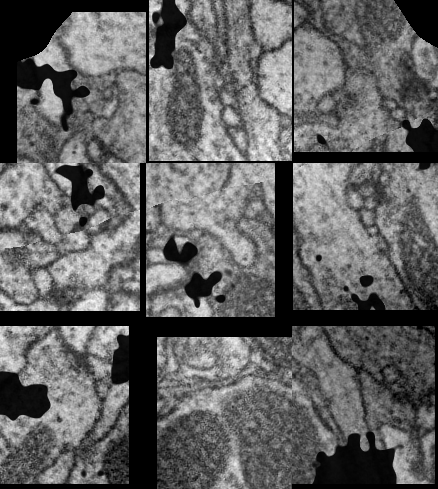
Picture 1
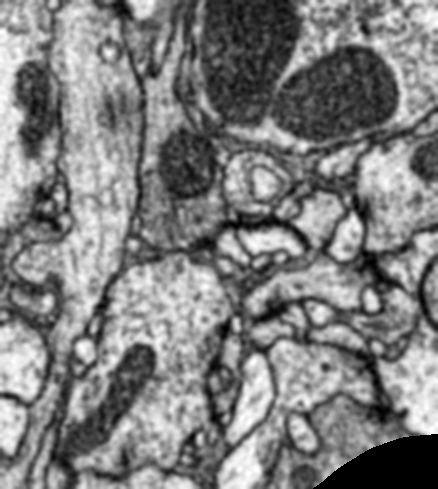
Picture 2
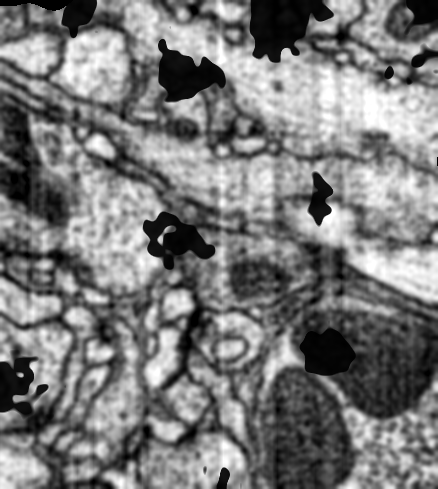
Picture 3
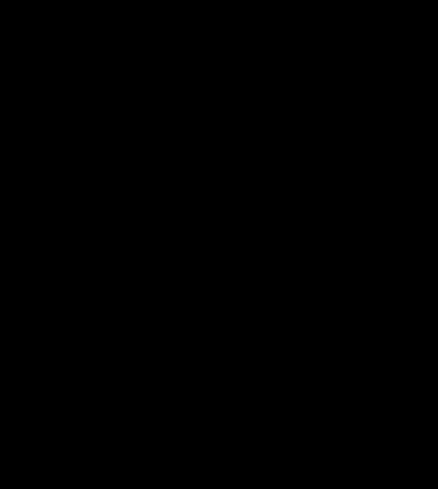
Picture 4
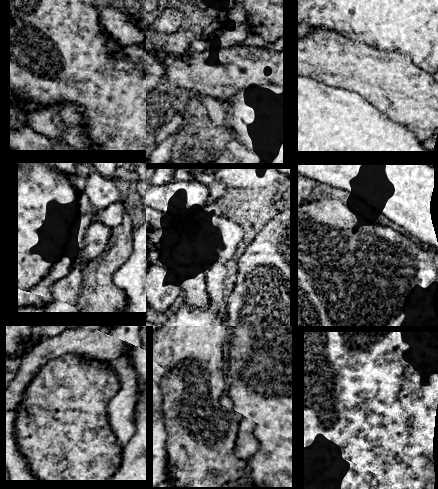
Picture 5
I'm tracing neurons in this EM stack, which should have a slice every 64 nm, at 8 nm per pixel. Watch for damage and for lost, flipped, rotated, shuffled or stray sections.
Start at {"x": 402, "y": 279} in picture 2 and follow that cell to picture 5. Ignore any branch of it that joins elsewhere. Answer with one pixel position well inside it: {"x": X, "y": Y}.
{"x": 121, "y": 409}

